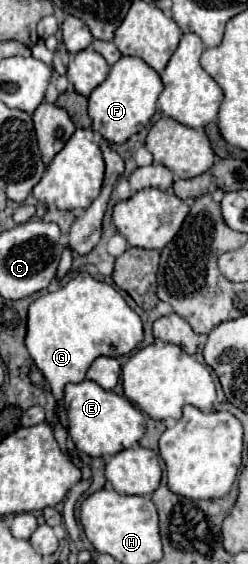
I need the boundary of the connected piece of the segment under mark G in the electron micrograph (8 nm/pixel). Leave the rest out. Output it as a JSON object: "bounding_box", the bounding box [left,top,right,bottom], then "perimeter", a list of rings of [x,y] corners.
{"bounding_box":[26,272,142,402],"perimeter":[[[78,272],[56,292],[36,298],[28,308],[26,348],[38,370],[48,380],[56,402],[63,400],[68,382],[82,382],[90,364],[98,356],[130,354],[142,342],[140,316],[126,304],[110,284],[94,280],[88,272]]]}

